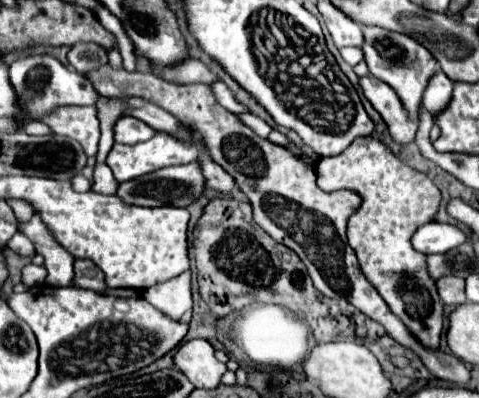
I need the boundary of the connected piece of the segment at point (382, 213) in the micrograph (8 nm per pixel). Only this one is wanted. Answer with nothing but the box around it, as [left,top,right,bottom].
[315,136,443,348]

